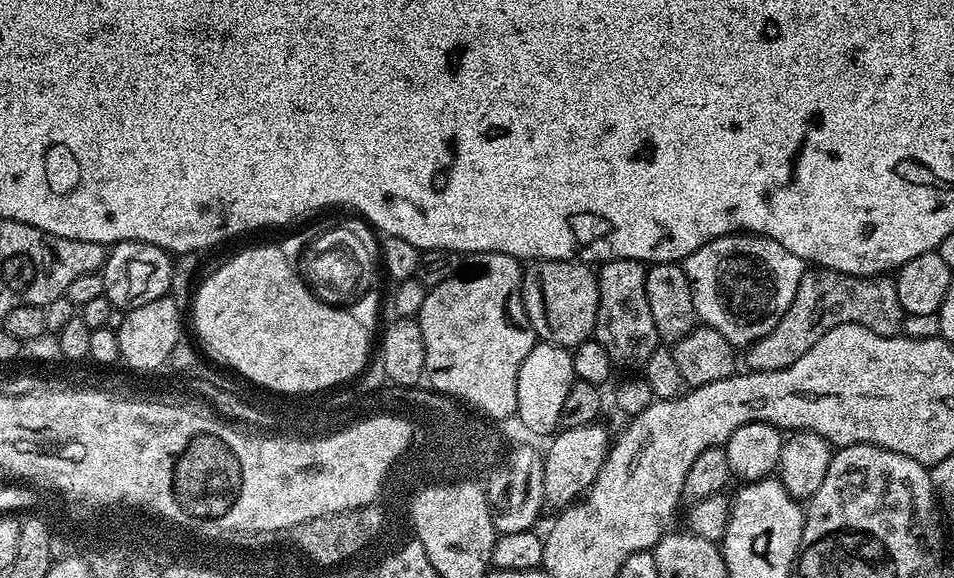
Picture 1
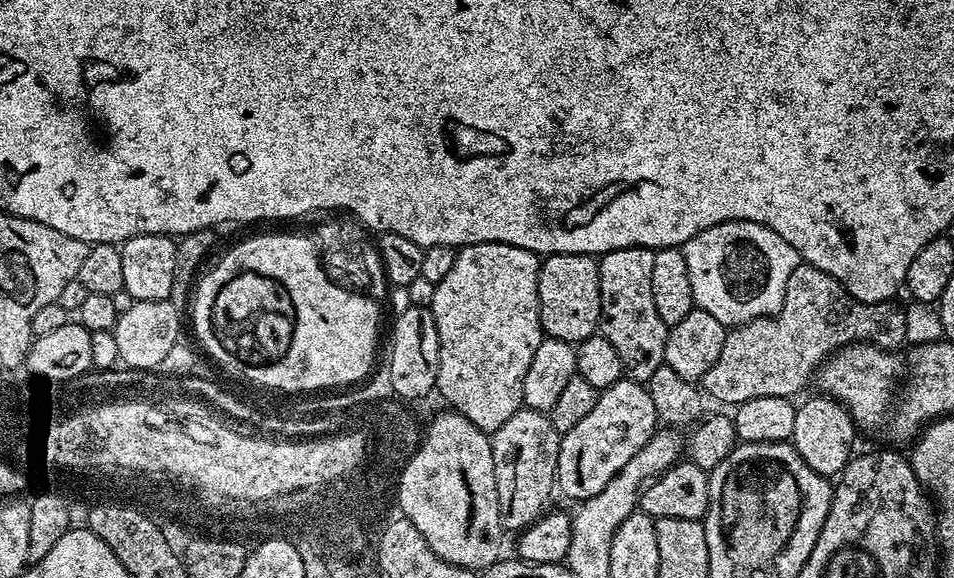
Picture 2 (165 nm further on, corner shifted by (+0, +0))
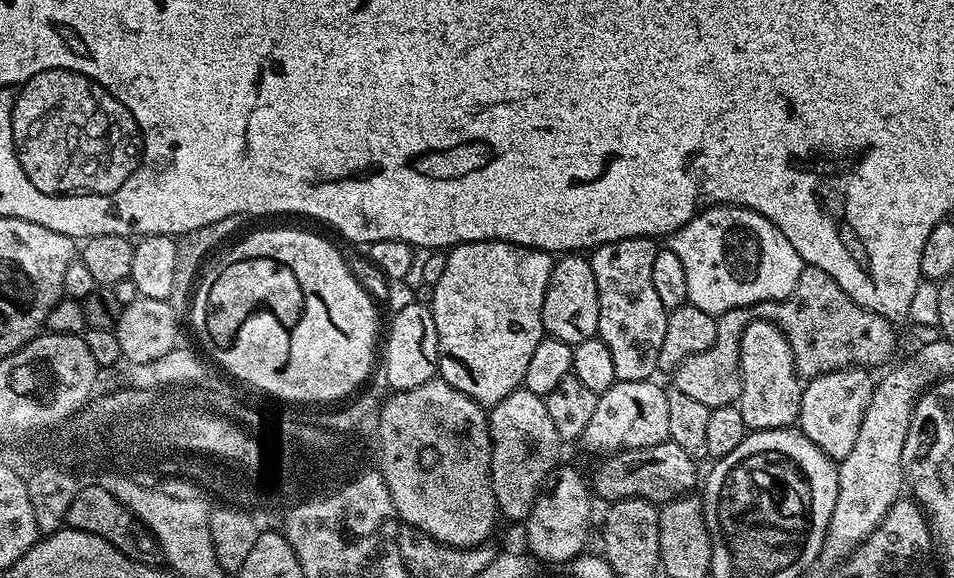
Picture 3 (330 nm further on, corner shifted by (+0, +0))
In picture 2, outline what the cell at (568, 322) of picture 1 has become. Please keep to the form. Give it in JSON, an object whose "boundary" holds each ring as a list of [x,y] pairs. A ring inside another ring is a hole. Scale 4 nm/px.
{"boundary":[[[557,252],[543,257],[538,274],[540,324],[551,339],[577,345],[597,335],[600,326],[600,266],[591,256]]]}

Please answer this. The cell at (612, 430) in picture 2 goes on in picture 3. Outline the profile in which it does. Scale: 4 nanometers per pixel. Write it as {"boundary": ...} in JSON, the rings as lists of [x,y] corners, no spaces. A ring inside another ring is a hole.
{"boundary":[[[655,379],[642,382],[617,380],[614,386],[610,386],[610,390],[600,393],[598,407],[594,409],[590,423],[579,438],[579,443],[584,444],[585,450],[611,454],[665,443],[670,430],[666,391],[656,383]]]}

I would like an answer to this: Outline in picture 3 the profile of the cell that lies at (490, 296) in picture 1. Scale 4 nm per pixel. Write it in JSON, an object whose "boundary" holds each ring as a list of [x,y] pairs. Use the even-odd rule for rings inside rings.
{"boundary":[[[475,240],[469,244],[457,244],[447,253],[446,270],[442,270],[442,278],[435,284],[434,298],[431,302],[434,326],[438,330],[438,346],[440,347],[439,379],[445,380],[450,386],[462,390],[481,406],[491,406],[502,402],[510,393],[517,391],[526,378],[526,366],[534,350],[538,350],[538,342],[546,339],[544,323],[542,322],[542,302],[546,298],[546,286],[550,282],[550,274],[554,263],[553,257],[546,252],[539,252],[537,248],[524,248],[521,244],[507,244],[504,240]]]}

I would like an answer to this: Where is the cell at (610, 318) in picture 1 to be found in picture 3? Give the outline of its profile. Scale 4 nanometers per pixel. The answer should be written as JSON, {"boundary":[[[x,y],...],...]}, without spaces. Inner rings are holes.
{"boundary":[[[646,236],[622,237],[618,242],[606,242],[591,249],[590,259],[594,270],[594,286],[598,286],[598,326],[596,331],[614,357],[614,374],[617,380],[642,382],[651,380],[658,372],[658,354],[666,335],[669,309],[662,306],[654,291],[654,258],[658,251],[655,239]]]}

